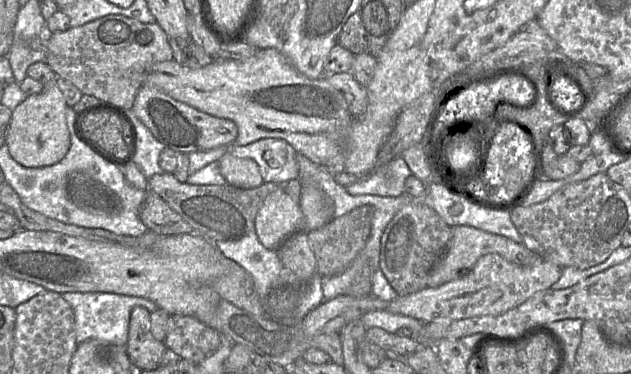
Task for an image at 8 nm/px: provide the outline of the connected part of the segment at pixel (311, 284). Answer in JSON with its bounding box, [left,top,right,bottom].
[211,230,325,324]

